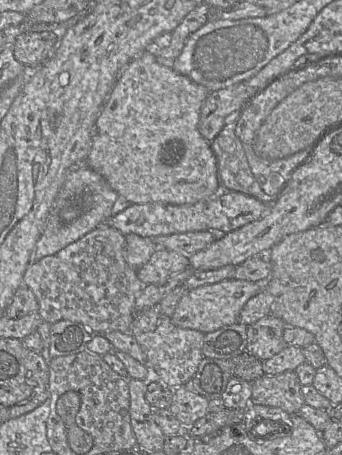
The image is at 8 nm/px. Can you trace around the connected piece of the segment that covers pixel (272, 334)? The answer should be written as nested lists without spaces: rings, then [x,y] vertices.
[[[268,315],[247,325],[246,352],[266,361],[288,346],[283,340],[286,325],[282,319]]]

